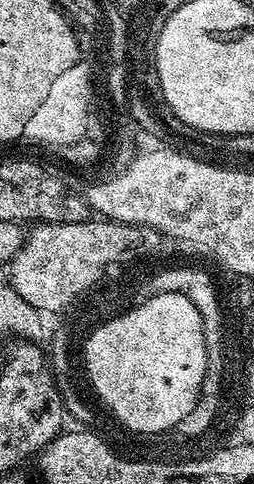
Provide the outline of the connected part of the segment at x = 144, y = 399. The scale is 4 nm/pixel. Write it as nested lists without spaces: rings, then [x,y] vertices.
[[[166,293],[162,301],[147,304],[146,308],[131,313],[127,319],[119,318],[111,327],[101,327],[90,342],[90,371],[92,382],[98,383],[98,392],[105,397],[109,407],[114,407],[114,411],[122,415],[122,420],[130,423],[139,436],[173,432],[198,404],[206,379],[206,333],[196,305],[180,293]]]

